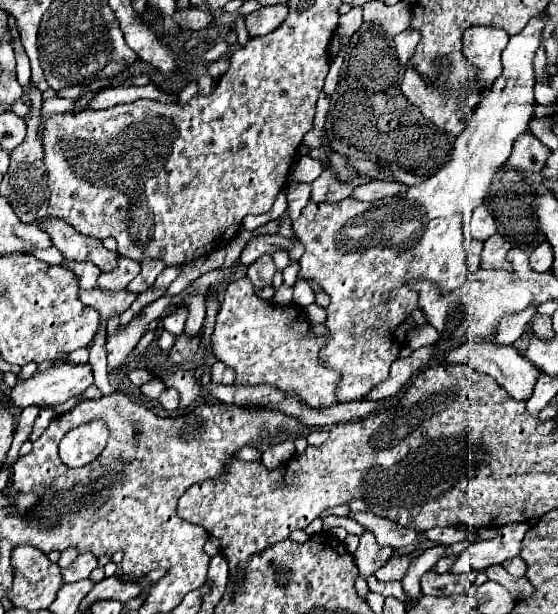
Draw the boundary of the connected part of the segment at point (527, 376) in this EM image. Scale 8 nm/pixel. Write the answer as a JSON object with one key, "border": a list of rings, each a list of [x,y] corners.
{"border":[[[494,341],[464,343],[458,349],[446,351],[444,361],[448,361],[448,363],[464,363],[464,365],[472,367],[478,373],[494,377],[516,401],[528,401],[530,399],[534,383],[536,383],[536,379],[540,375],[540,371],[530,361],[526,361],[526,357],[522,357],[512,345],[498,345]]]}

